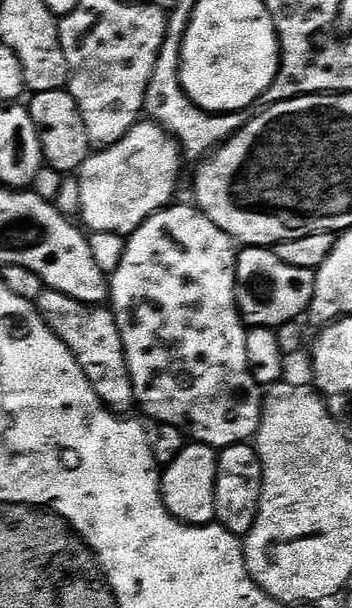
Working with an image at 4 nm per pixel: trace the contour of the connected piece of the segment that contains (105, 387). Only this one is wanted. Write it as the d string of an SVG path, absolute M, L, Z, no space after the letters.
M43 288L38 297L36 308L44 323L58 336L60 343L72 351L80 371L88 375L92 391L102 400L106 408L119 415L129 414L135 408L132 375L128 371L124 343L120 339L120 327L116 327L113 312L106 305L89 305L80 303L55 289Z

